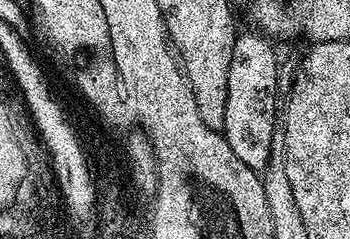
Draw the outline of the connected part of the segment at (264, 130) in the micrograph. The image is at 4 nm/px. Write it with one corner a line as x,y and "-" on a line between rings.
256,29
248,30
238,34
231,69
227,69
227,117
223,134
227,145
235,149
235,157
252,171
261,173
269,163
272,138
279,122
277,55
266,36

